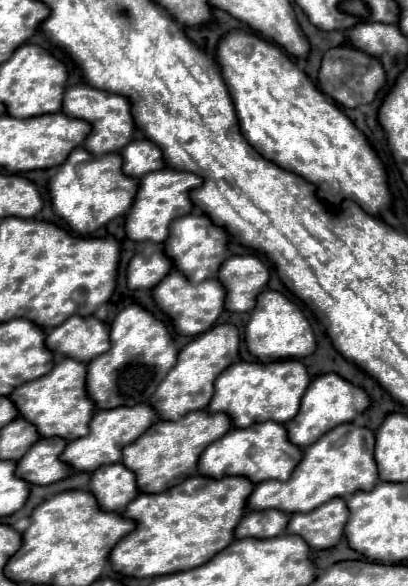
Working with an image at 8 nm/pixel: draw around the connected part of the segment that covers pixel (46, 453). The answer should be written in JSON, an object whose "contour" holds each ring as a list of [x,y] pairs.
{"contour":[[[60,437],[38,439],[16,463],[16,477],[32,485],[48,485],[68,475],[68,465],[60,461],[66,441]]]}

